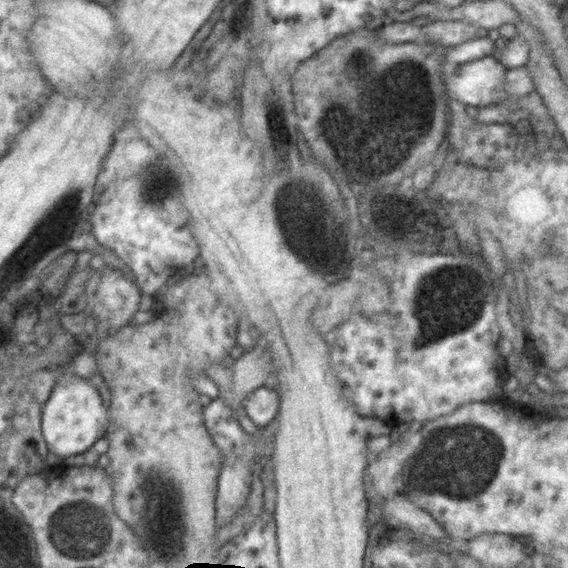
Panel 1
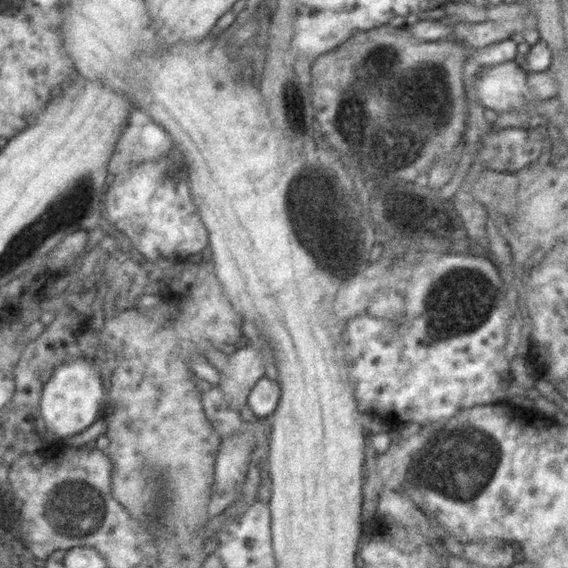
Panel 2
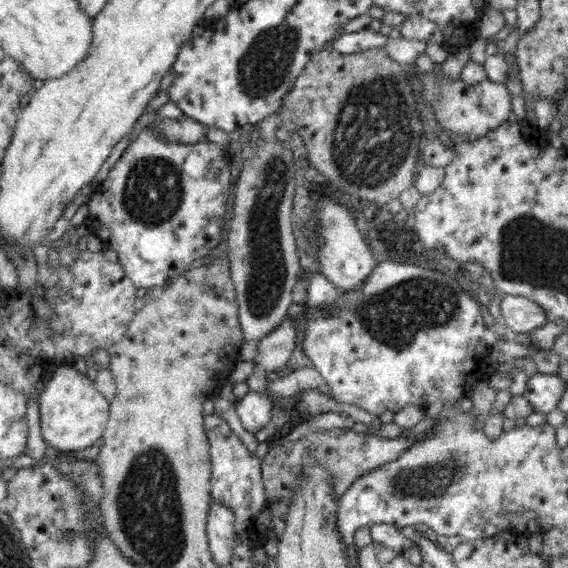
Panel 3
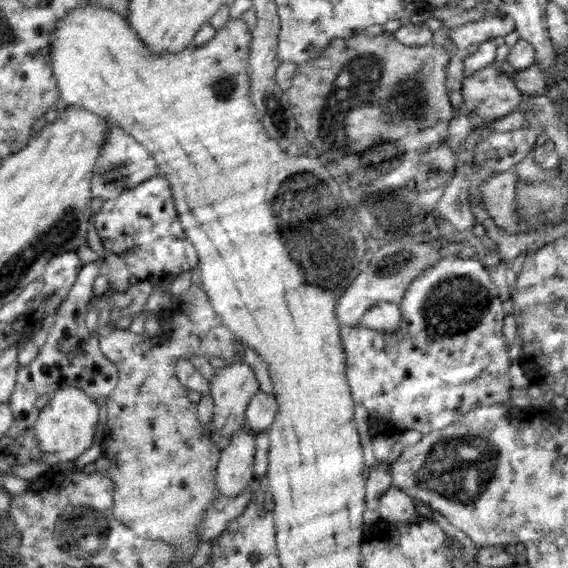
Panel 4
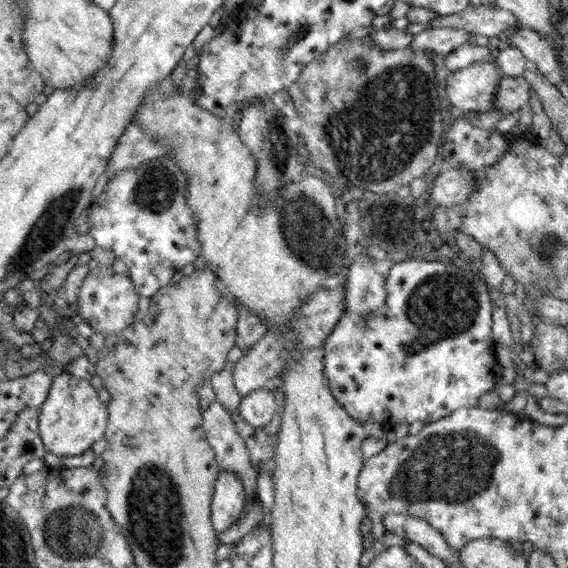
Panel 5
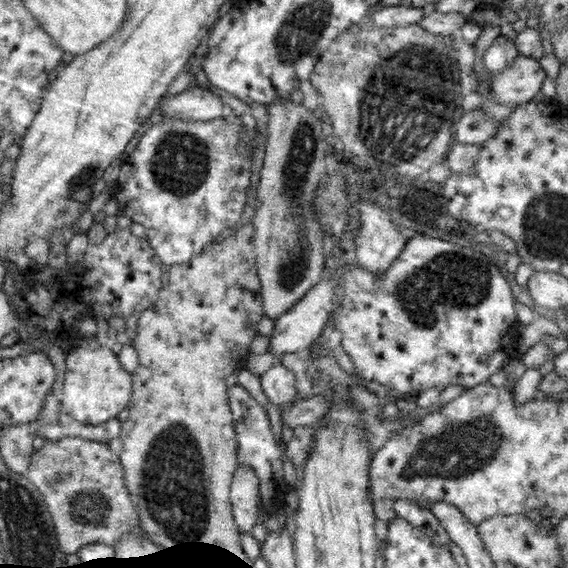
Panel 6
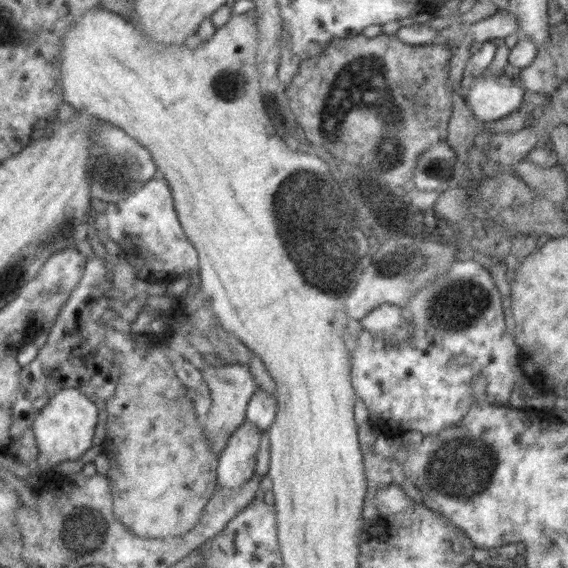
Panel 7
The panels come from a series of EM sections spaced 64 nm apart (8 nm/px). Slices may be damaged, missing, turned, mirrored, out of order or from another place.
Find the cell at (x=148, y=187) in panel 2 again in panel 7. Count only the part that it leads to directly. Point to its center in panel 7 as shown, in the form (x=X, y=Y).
(x=147, y=226)

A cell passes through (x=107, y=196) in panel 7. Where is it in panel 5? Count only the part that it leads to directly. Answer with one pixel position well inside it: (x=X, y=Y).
(x=135, y=147)

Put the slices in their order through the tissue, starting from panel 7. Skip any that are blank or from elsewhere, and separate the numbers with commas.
7, 4, 2, 1, 5, 6, 3

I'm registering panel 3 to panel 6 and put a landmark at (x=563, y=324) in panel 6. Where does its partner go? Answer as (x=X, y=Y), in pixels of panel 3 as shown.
(x=539, y=347)

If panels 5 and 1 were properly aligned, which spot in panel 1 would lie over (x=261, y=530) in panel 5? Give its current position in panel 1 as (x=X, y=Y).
(x=265, y=526)

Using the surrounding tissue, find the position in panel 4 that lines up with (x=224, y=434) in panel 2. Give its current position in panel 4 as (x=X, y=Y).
(x=223, y=449)

